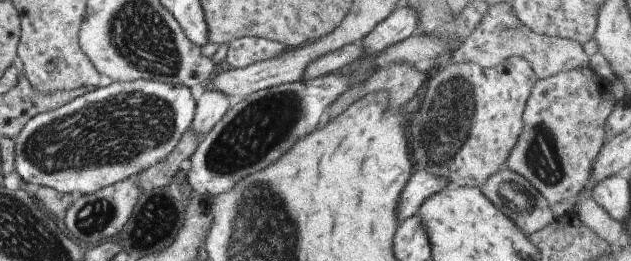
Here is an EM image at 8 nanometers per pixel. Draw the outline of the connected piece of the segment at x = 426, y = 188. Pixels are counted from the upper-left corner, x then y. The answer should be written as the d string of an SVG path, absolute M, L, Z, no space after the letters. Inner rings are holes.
M416 170L405 182L405 197L397 201L397 221L405 221L419 209L424 199L441 191L447 185L444 178L430 174L427 171ZM405 203L405 205L403 205Z

